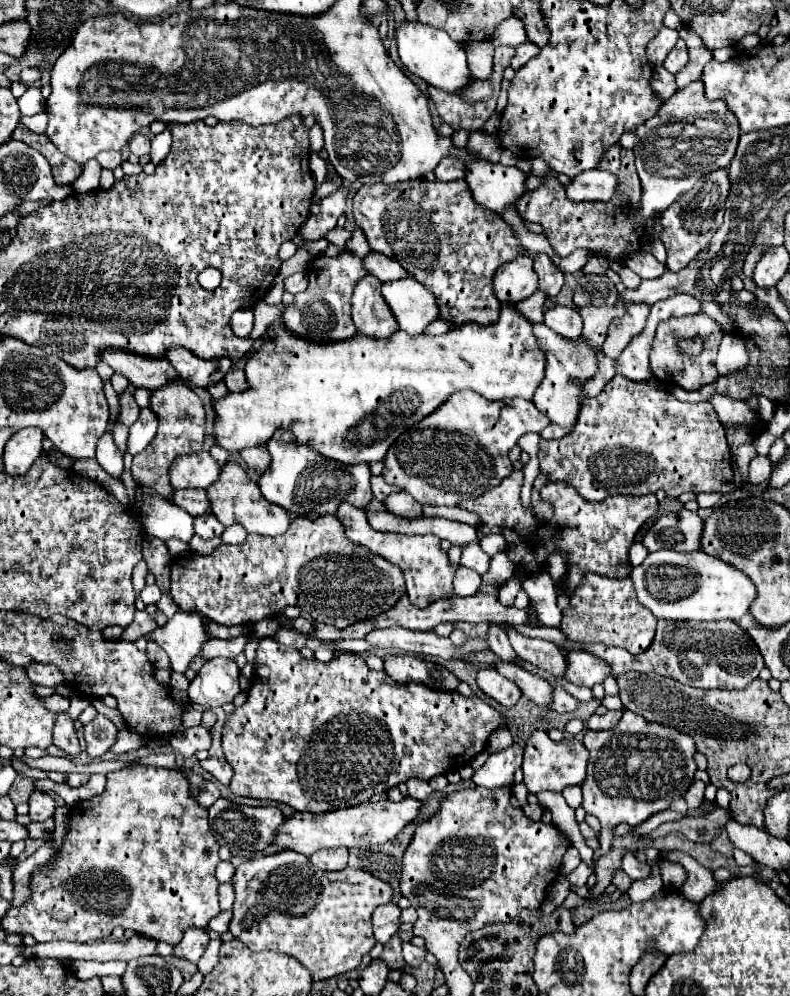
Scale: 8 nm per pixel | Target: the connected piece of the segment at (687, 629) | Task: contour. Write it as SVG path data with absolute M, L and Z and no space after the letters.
M659 620L653 644L639 656L631 656L623 648L611 648L601 644L593 644L585 648L577 642L567 642L567 646L571 650L585 650L607 660L613 666L615 676L625 674L629 670L657 672L661 676L669 676L673 680L679 680L681 684L695 686L695 688L741 690L747 684L751 684L751 680L755 680L759 672L765 668L759 648L755 648L751 636L747 636L747 632L741 630L733 620L721 620L721 622Z

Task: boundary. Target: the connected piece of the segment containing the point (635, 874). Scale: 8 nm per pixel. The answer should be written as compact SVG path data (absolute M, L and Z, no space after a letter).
M627 852L623 858L621 858L621 868L627 872L629 878L633 880L641 880L645 876L649 876L649 870L651 866L649 864L641 864L633 852Z

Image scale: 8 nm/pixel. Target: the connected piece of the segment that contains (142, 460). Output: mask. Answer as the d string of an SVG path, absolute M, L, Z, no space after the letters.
M171 382L165 388L159 388L157 392L153 392L149 408L157 414L157 420L159 420L157 436L141 454L133 458L131 476L135 478L137 486L147 486L155 490L159 496L163 496L163 500L173 504L171 496L175 490L171 488L171 482L169 482L169 468L175 462L175 458L183 454L201 452L205 442L205 410L203 410L201 398L181 382Z

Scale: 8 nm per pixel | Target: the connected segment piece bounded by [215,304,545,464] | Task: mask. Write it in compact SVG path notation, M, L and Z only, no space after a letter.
M503 304L499 320L495 324L489 324L487 328L479 328L479 324L463 324L463 326L453 328L447 334L441 334L441 336L421 334L421 336L413 338L407 332L397 330L387 340L375 340L375 338L357 334L357 336L353 336L349 340L341 340L341 342L333 342L333 344L323 344L321 346L321 344L313 344L313 342L307 342L303 338L293 336L289 330L285 330L283 322L273 322L267 328L267 336L275 336L277 342L275 344L265 344L261 350L257 350L255 354L249 356L247 366L245 366L249 390L241 392L241 394L231 394L229 392L225 398L215 400L215 412L217 412L215 438L217 438L217 444L223 446L229 452L241 452L243 448L249 448L249 446L263 446L273 436L273 432L277 428L291 428L299 442L305 442L305 444L309 442L317 452L321 452L323 456L327 456L331 460L337 460L337 462L343 462L343 464L361 464L361 462L369 464L369 462L375 462L375 460L383 460L383 456L387 454L389 446L401 436L401 432L405 428L409 428L411 424L415 424L415 422L423 420L425 416L429 416L431 412L435 412L435 408L439 408L439 404L443 404L443 400L447 400L451 394L455 394L459 390L473 390L473 392L481 394L487 400L517 398L517 396L529 400L533 396L533 392L537 390L537 386L541 384L543 374L545 374L545 354L537 346L537 340L535 340L535 334L533 334L533 324L513 304Z

